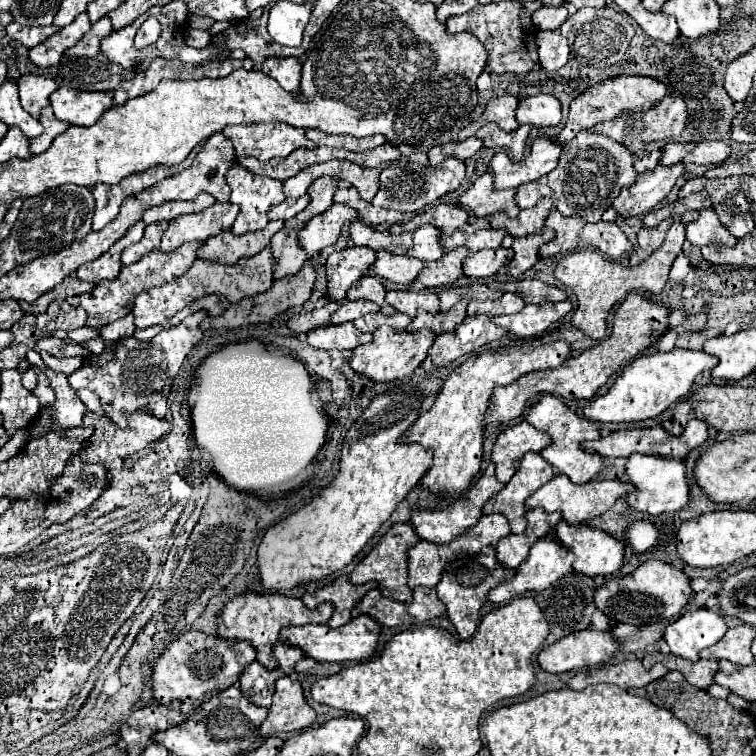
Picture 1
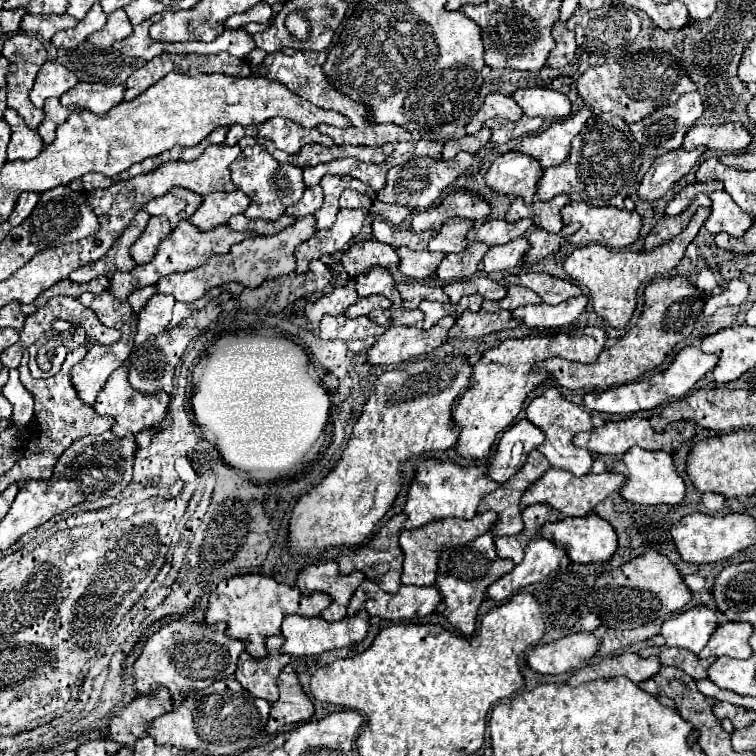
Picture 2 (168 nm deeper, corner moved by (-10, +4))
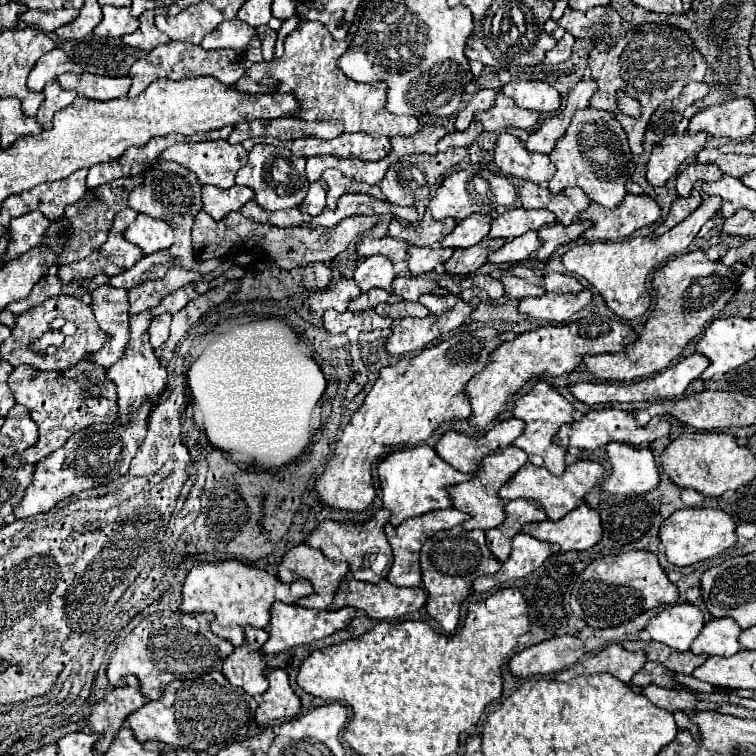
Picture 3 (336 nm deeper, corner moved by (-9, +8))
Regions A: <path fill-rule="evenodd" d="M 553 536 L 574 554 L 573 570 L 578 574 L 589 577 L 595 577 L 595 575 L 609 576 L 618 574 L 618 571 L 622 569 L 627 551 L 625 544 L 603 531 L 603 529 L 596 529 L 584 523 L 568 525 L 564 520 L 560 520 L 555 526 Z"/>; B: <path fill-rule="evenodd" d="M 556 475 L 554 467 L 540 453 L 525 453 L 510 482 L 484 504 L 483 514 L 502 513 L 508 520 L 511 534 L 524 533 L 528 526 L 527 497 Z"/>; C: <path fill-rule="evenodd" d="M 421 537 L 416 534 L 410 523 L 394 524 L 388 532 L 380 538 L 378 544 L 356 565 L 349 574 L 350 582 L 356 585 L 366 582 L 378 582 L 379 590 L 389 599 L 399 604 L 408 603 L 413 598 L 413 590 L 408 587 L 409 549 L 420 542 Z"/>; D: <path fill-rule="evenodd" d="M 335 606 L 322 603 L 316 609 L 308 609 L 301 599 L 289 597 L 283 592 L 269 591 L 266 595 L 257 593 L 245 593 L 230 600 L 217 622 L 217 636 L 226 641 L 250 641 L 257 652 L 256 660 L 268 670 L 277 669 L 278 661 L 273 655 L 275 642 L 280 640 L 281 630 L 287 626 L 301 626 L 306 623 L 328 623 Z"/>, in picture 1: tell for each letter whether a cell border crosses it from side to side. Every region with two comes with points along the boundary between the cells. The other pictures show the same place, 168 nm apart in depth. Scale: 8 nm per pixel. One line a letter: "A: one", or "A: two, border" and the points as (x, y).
A: one
B: one
C: one
D: one

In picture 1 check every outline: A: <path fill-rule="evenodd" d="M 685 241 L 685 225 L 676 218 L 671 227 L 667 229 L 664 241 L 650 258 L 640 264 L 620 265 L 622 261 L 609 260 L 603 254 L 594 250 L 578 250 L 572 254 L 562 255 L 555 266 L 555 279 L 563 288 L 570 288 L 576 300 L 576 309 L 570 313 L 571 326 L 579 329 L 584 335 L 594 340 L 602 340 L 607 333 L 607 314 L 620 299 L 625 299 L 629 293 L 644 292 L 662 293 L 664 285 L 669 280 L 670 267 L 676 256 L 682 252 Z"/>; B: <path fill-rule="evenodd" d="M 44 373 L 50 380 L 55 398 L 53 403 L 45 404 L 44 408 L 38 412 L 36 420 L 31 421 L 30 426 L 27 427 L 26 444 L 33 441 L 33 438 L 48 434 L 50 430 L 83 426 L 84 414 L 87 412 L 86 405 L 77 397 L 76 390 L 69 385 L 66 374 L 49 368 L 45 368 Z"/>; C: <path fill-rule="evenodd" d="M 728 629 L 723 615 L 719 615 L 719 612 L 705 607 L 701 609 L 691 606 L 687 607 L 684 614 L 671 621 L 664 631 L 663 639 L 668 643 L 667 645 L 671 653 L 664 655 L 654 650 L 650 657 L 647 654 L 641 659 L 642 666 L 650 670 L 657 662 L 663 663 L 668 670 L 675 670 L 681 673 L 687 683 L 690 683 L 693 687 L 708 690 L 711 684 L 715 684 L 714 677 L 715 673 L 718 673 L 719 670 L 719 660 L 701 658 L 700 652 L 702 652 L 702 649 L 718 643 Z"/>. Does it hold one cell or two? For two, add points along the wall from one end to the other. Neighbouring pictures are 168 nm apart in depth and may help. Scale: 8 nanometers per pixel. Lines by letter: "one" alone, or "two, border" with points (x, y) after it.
A: one
B: one
C: two, border (671, 653), (694, 661), (701, 658)

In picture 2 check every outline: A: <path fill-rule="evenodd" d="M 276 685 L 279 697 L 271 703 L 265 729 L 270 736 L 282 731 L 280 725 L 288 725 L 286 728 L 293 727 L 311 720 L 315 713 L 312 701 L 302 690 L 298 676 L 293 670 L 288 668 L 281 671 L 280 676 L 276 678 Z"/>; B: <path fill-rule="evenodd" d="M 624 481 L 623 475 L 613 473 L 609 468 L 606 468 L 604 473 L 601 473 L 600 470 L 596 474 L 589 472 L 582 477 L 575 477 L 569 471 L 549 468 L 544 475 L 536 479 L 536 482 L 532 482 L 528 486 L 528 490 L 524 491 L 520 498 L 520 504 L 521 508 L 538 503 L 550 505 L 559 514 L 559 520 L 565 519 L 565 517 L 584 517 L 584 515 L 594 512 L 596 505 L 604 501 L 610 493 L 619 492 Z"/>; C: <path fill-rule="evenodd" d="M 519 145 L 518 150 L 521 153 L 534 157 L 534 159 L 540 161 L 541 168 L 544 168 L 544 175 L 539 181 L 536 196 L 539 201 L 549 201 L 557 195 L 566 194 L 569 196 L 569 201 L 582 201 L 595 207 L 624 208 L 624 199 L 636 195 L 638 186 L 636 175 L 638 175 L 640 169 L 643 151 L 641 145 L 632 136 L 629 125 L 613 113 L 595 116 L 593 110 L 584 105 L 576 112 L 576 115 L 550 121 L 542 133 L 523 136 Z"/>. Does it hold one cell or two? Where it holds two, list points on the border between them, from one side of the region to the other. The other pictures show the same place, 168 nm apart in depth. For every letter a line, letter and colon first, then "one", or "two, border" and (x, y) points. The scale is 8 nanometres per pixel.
A: one
B: one
C: two, border (593, 115), (573, 137), (567, 158), (544, 170)

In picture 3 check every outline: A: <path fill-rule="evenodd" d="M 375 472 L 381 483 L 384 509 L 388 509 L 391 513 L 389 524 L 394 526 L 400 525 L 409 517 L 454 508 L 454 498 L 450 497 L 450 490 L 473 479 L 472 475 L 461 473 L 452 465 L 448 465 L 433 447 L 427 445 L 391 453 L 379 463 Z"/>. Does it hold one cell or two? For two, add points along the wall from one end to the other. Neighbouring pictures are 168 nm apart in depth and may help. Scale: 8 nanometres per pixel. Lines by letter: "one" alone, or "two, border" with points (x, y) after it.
A: one

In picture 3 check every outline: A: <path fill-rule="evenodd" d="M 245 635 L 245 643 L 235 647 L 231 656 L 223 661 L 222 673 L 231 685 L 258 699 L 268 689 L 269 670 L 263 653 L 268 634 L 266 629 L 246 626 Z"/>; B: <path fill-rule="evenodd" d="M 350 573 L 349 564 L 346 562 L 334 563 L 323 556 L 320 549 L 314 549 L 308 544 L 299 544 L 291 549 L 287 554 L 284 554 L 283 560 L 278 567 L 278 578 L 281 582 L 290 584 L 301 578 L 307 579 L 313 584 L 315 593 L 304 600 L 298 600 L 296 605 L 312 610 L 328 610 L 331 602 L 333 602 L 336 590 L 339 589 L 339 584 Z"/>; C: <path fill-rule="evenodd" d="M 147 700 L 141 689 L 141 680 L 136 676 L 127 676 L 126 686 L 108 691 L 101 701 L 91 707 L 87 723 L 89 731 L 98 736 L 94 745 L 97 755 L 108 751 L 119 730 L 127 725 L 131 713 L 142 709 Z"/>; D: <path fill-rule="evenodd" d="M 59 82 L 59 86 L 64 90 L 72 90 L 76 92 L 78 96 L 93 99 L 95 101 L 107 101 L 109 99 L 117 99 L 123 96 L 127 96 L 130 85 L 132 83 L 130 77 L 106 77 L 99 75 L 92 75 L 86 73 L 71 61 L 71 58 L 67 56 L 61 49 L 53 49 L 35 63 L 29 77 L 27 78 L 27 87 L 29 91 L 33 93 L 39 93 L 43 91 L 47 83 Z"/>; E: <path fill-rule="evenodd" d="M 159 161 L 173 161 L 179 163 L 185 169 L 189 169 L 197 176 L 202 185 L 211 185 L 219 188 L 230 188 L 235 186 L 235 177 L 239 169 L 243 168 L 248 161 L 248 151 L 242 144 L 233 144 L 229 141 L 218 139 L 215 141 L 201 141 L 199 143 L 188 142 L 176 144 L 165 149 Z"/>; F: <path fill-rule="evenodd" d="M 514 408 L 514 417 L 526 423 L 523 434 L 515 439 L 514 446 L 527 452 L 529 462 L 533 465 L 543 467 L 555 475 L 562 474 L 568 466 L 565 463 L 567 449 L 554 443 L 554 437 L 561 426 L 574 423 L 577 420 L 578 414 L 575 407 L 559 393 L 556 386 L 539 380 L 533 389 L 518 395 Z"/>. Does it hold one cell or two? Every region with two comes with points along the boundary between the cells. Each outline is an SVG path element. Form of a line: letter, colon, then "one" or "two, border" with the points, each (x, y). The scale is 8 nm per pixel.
A: one
B: one
C: one
D: two, border (83, 72), (63, 73), (57, 79), (58, 81)
E: one
F: one

